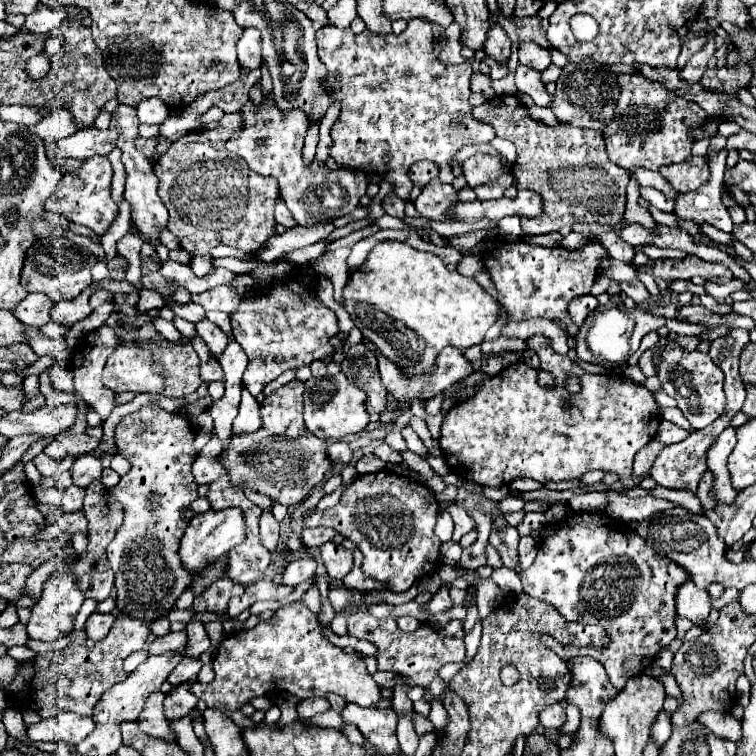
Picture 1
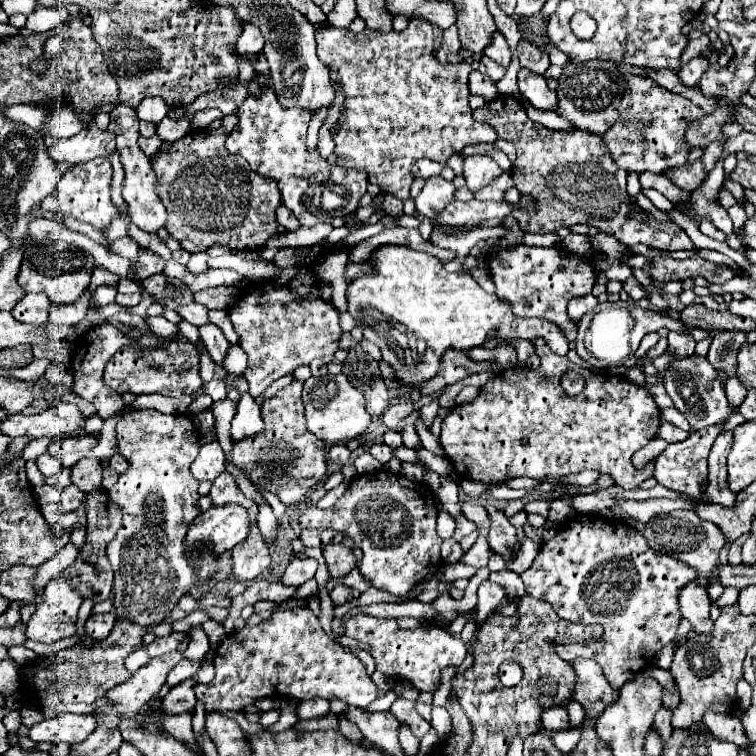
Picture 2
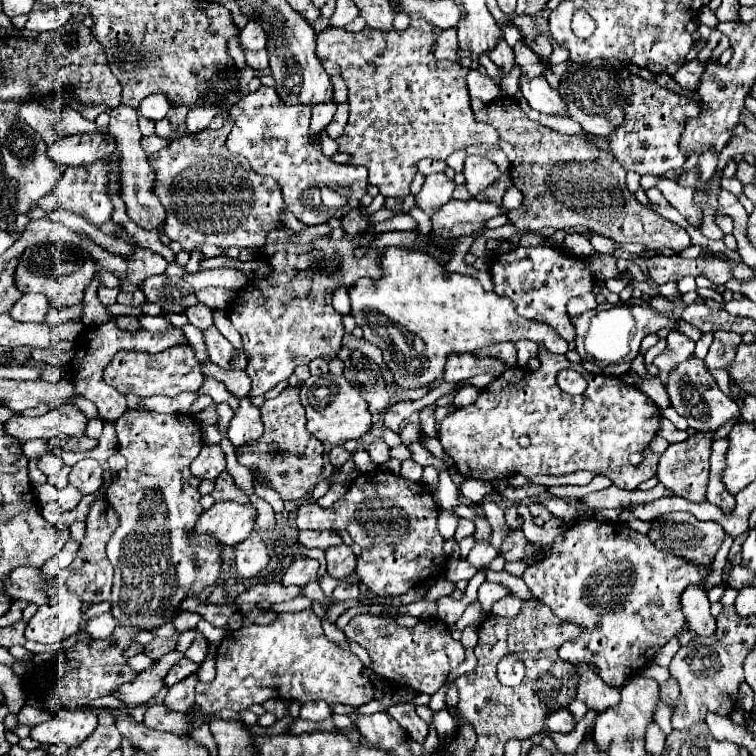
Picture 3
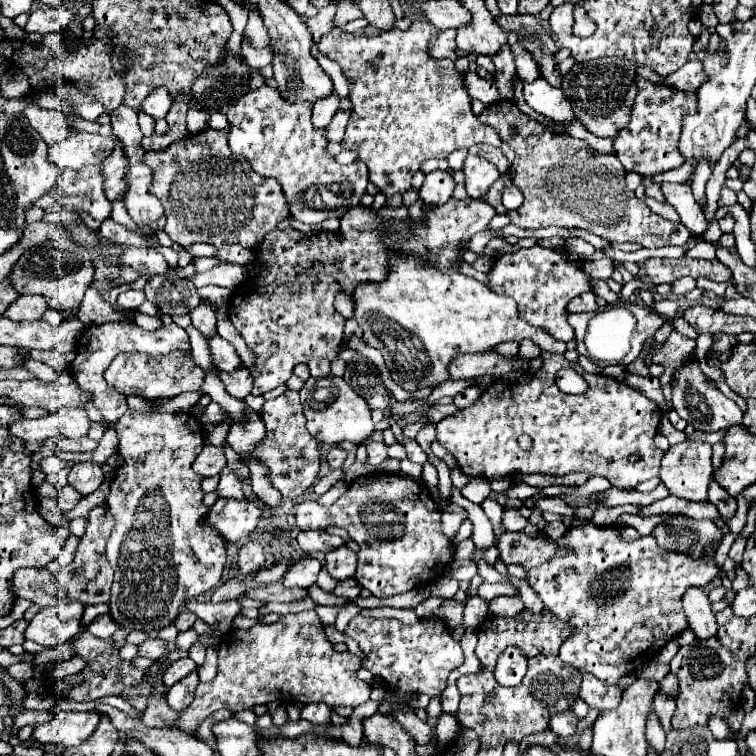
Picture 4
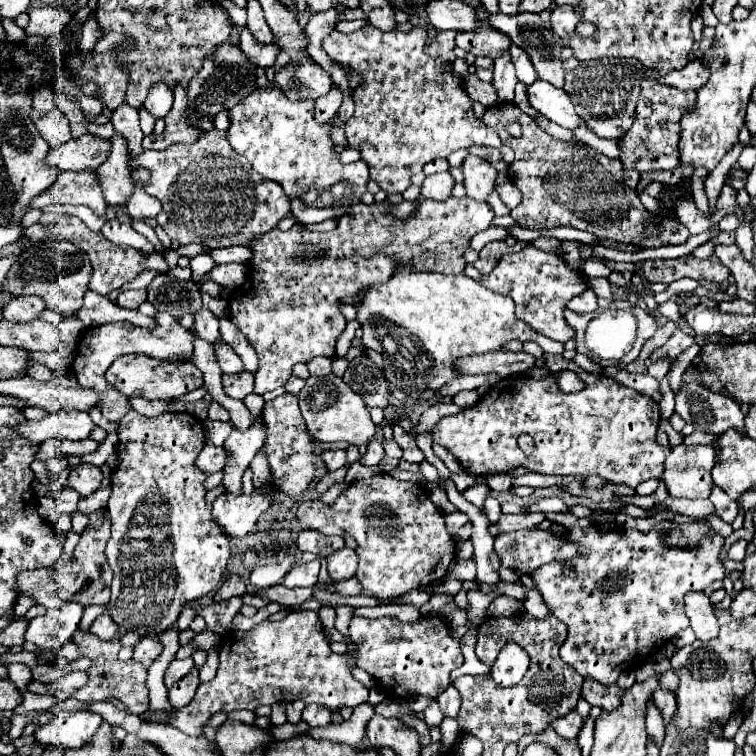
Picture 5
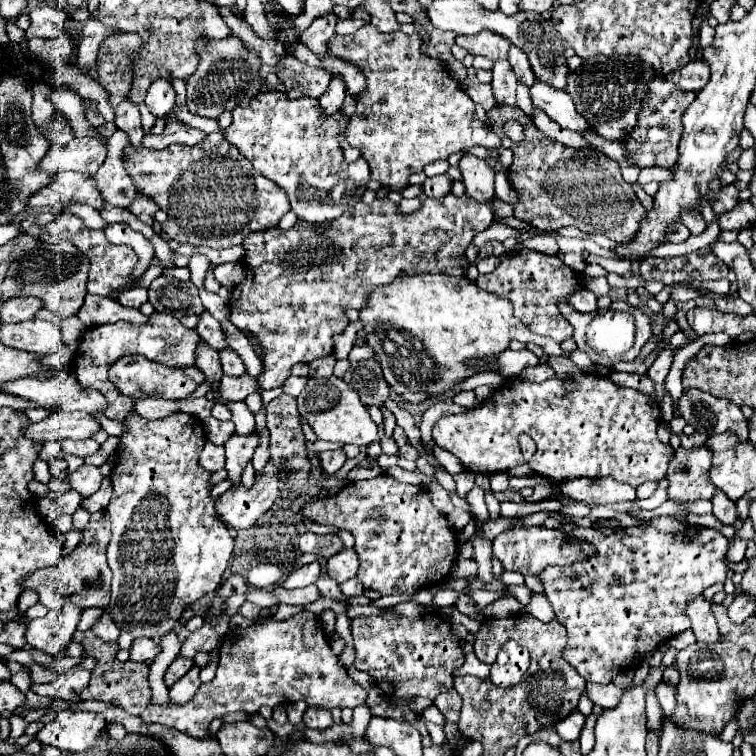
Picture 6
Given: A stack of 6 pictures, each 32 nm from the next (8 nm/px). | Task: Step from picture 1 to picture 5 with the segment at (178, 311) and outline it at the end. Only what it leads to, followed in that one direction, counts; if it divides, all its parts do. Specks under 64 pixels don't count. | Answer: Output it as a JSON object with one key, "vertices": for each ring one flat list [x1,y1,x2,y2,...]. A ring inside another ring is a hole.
{"vertices":[[200,308,194,312,194,330,208,342,218,340,220,332,218,332,218,318,208,310,208,308]]}

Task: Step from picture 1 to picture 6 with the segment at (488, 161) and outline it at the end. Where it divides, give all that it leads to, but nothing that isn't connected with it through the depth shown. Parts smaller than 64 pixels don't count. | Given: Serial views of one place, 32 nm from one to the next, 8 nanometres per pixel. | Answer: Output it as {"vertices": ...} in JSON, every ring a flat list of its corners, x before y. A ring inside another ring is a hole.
{"vertices":[[466,154,460,160,460,172,462,172,462,184,466,188,466,196,478,200,478,202,488,202,494,196,494,168,482,158,476,158,472,154]]}

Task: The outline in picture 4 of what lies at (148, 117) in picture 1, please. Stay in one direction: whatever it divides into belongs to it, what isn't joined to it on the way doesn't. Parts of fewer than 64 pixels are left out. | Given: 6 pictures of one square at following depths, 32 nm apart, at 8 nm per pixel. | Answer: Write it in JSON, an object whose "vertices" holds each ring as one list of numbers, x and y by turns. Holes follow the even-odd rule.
{"vertices":[[158,88,142,102,140,112,152,116,154,120,160,120,160,118,164,118,168,114,170,106,172,106,172,98,168,96,168,92,164,88]]}

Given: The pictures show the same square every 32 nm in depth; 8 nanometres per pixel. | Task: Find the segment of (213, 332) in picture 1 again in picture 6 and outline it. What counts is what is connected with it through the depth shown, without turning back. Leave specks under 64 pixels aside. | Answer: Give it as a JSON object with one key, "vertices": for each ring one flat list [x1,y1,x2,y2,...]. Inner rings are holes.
{"vertices":[[222,348,222,350,218,350,218,354,220,354,220,364,222,364,224,374,240,376,240,374,246,372,244,362,240,360,240,356,232,348]]}

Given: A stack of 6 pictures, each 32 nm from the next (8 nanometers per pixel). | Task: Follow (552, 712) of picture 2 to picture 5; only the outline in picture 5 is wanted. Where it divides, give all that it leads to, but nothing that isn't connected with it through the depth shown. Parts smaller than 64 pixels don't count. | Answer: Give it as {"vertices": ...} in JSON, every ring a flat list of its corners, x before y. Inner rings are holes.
{"vertices":[[574,710,568,712,568,714,562,716,562,718,556,718,556,720,552,722,552,728,556,730,556,734,562,736,562,738,566,738,566,740,576,738,578,732,580,732,580,726,582,726,582,718,580,718]]}

